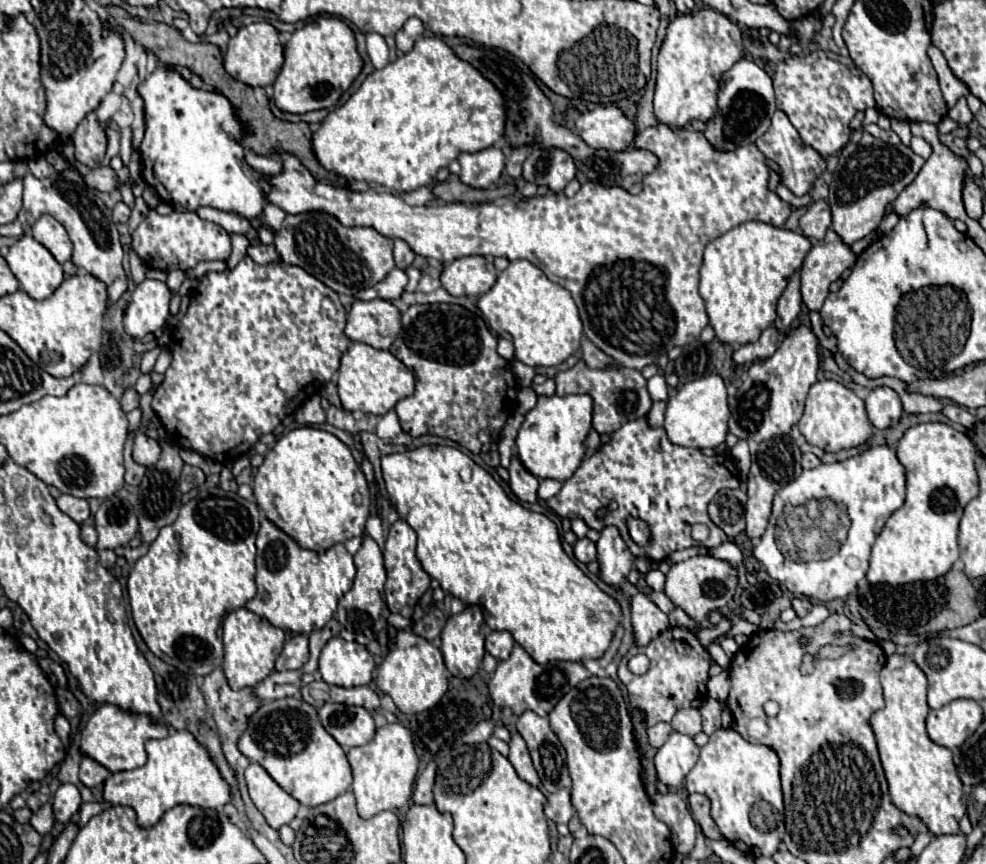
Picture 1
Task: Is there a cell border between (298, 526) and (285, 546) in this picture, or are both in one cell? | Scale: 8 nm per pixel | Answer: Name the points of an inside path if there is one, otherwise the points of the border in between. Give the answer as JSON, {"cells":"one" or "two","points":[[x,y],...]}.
{"cells":"two","points":[[263,517],[271,521],[275,527],[281,529],[283,533],[286,533],[303,549],[325,553],[333,545],[343,544]]}

